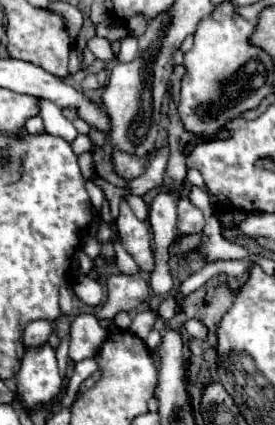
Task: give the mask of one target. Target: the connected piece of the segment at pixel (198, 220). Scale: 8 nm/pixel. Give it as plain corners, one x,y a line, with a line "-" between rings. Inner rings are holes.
179,197
177,199
178,207
178,229
182,233
200,233
204,227
204,215
200,209
196,209
190,200

